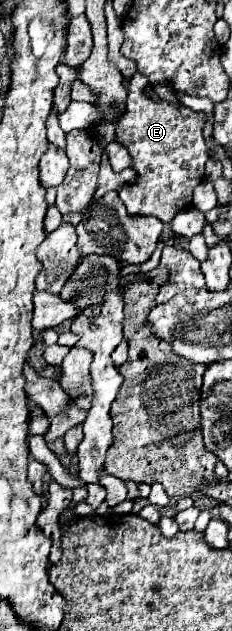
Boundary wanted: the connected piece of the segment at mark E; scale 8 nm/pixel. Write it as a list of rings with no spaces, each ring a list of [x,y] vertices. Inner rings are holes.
[[[138,72],[128,84],[126,110],[116,124],[116,140],[128,148],[132,156],[132,168],[138,172],[138,180],[118,188],[122,202],[130,214],[156,216],[162,222],[170,222],[176,212],[192,204],[192,192],[204,178],[204,164],[208,160],[208,148],[202,138],[202,124],[206,114],[192,112],[186,106],[174,106],[164,100],[152,100],[142,94],[148,86]]]

